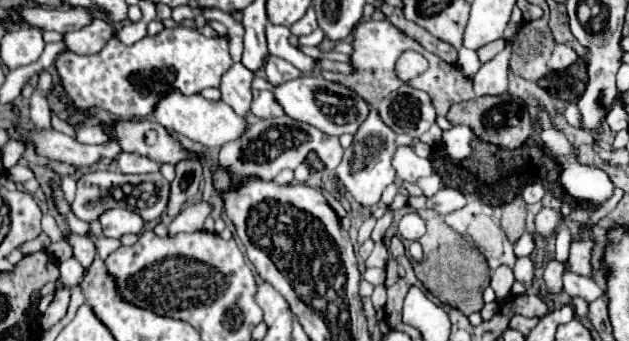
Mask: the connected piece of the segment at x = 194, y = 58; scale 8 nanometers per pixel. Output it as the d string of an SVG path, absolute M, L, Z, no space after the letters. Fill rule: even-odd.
M185 26L163 28L159 34L145 36L133 46L125 46L113 36L99 54L79 56L63 52L55 62L63 88L75 106L101 108L115 114L119 120L149 116L149 102L155 102L171 88L183 94L197 94L209 86L219 86L219 78L231 64L227 40L205 38L197 30Z

